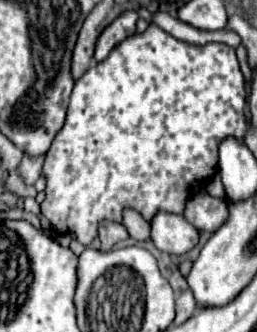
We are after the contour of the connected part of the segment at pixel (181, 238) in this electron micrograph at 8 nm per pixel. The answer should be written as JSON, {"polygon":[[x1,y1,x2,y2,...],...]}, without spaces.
{"polygon":[[160,211,150,221,150,239,164,253,184,255,198,243,198,229,184,215]]}

